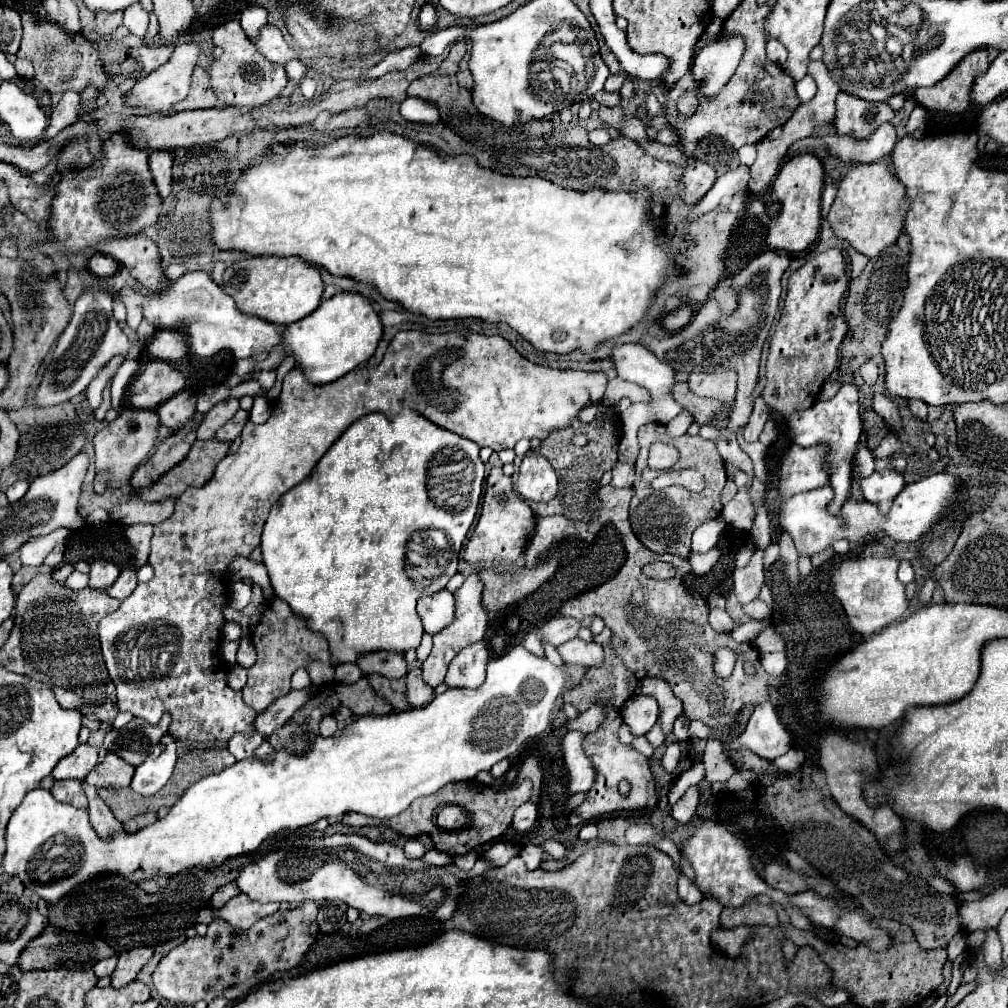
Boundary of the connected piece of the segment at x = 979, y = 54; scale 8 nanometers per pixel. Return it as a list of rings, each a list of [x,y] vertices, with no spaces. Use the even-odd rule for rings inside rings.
[[[976,49],[966,55],[948,77],[938,81],[932,87],[920,87],[914,91],[916,103],[930,111],[948,111],[958,113],[970,103],[970,85],[974,77],[988,69],[986,49]]]

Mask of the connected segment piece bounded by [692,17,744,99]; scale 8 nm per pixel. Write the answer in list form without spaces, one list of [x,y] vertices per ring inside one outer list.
[[[714,17],[706,29],[706,45],[700,49],[692,65],[698,85],[704,85],[704,97],[714,99],[732,79],[744,55],[744,39],[724,31],[724,19]]]

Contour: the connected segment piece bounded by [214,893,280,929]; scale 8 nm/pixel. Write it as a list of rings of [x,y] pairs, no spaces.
[[[246,893],[236,895],[232,901],[228,901],[222,911],[216,911],[214,917],[224,917],[232,927],[238,929],[250,929],[258,919],[268,917],[280,909],[280,903],[270,905],[258,905],[246,897]]]

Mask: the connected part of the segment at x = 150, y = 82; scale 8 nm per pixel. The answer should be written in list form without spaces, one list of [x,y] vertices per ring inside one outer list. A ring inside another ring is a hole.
[[[188,41],[188,43],[182,43],[182,45],[176,45],[174,53],[170,55],[170,59],[162,67],[158,67],[156,71],[152,71],[148,77],[140,79],[132,87],[126,103],[128,105],[142,105],[150,111],[170,111],[178,101],[182,101],[188,95],[192,69],[194,69],[200,53],[202,53],[202,45],[198,41]]]

